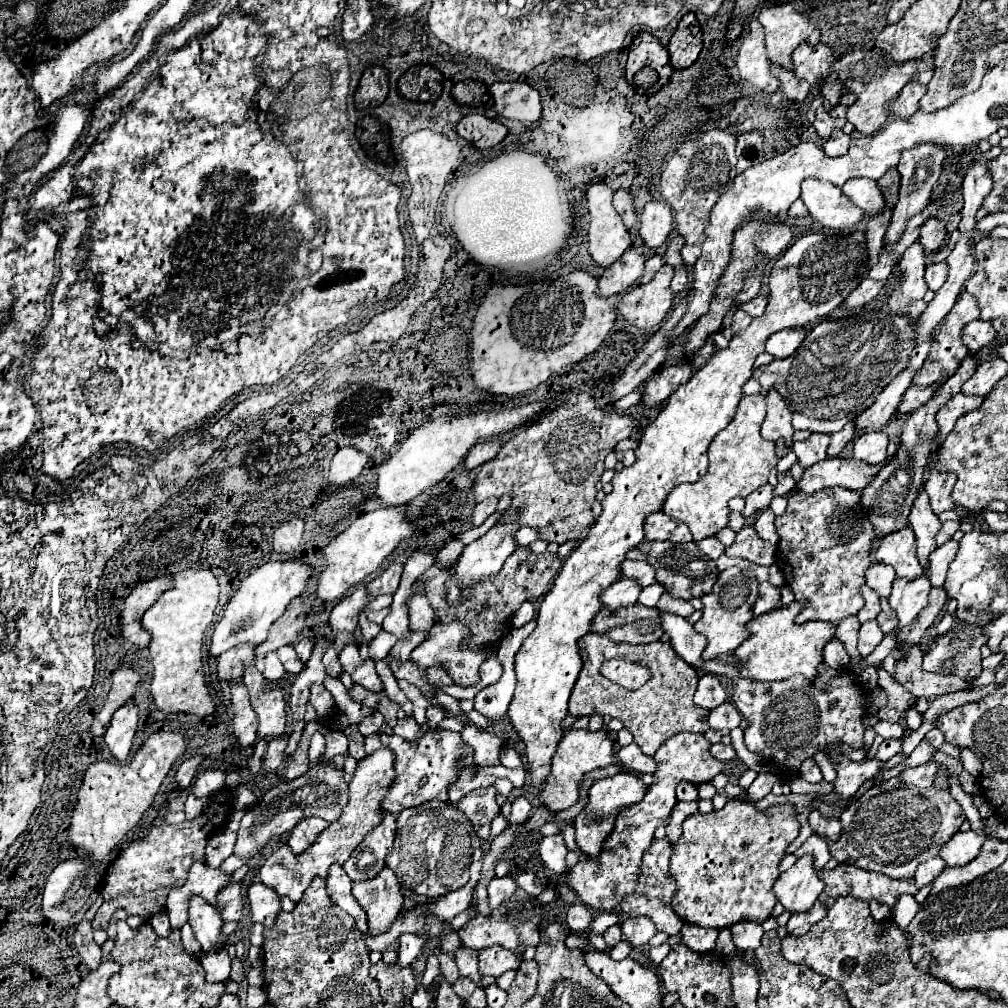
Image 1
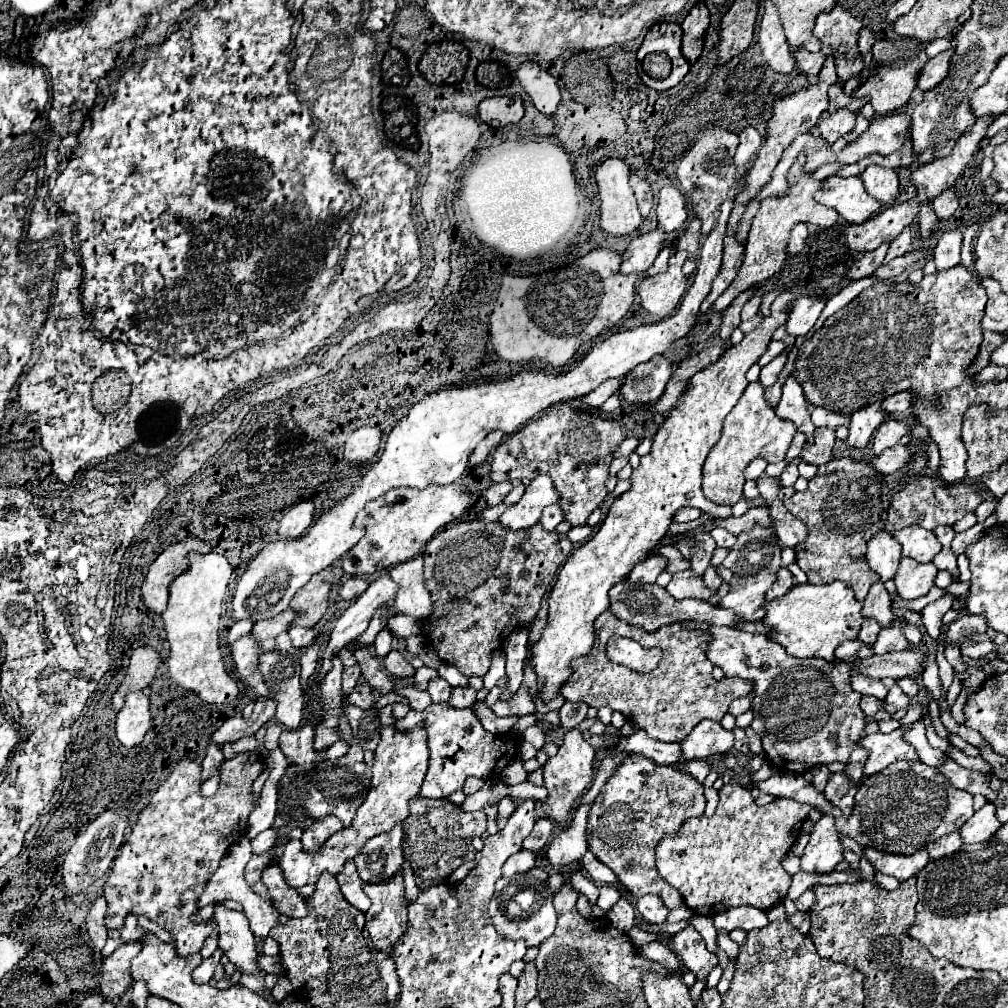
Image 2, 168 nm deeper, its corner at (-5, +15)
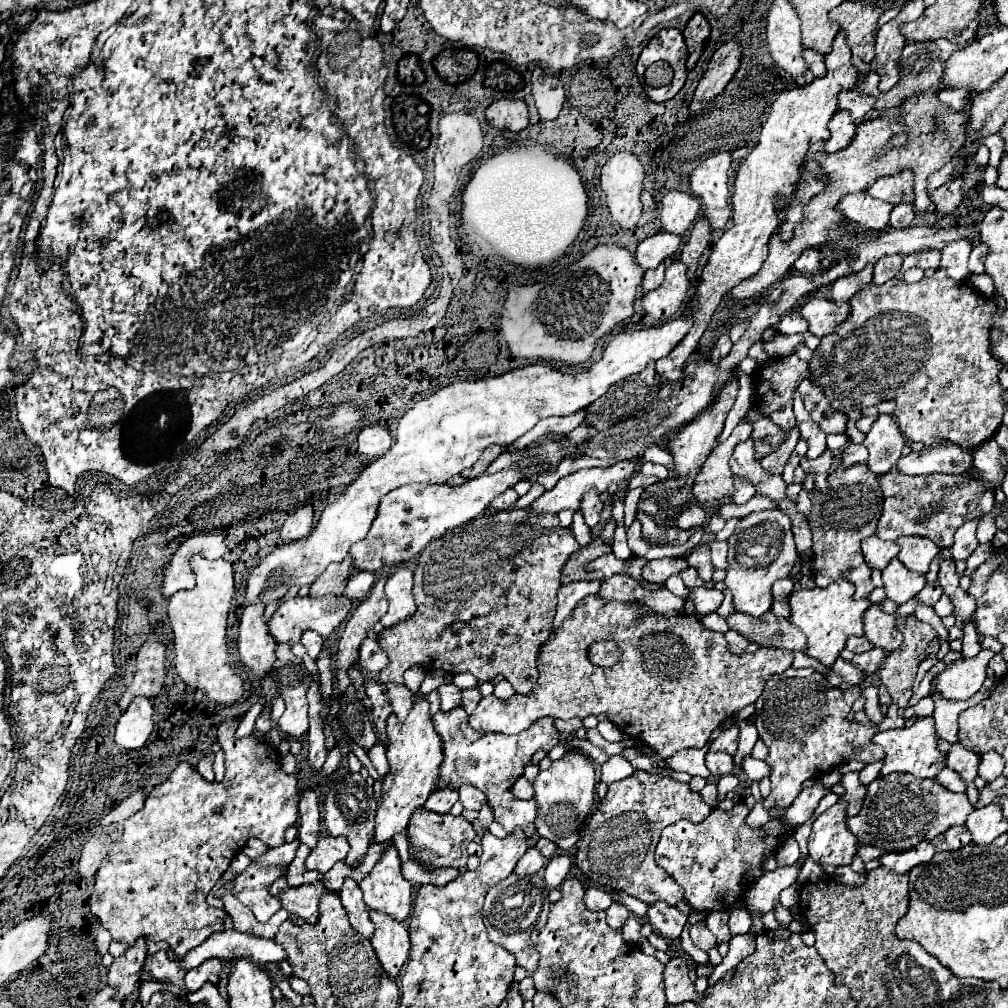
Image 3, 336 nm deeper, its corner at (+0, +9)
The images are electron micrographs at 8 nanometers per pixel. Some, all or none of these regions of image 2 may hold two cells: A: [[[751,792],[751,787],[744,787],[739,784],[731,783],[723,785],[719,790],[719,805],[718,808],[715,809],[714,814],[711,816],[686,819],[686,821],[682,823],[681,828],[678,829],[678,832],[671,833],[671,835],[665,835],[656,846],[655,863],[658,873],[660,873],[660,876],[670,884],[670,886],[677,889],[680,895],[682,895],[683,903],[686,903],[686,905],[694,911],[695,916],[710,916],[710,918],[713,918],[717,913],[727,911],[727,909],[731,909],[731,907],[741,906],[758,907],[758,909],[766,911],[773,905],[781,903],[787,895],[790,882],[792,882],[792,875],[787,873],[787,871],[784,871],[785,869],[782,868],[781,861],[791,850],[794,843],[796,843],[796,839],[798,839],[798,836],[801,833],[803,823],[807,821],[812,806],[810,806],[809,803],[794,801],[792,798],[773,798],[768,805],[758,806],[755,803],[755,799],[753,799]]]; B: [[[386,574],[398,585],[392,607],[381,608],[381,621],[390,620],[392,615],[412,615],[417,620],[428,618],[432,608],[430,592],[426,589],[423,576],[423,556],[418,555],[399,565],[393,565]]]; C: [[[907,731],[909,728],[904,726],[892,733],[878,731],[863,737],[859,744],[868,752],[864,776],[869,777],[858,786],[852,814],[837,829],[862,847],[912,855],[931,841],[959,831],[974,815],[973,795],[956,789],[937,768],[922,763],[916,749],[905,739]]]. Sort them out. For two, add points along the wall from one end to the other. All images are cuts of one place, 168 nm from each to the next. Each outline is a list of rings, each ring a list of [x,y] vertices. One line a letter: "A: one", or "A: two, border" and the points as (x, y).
A: one
B: one
C: two, border (919, 760), (897, 760), (869, 776)

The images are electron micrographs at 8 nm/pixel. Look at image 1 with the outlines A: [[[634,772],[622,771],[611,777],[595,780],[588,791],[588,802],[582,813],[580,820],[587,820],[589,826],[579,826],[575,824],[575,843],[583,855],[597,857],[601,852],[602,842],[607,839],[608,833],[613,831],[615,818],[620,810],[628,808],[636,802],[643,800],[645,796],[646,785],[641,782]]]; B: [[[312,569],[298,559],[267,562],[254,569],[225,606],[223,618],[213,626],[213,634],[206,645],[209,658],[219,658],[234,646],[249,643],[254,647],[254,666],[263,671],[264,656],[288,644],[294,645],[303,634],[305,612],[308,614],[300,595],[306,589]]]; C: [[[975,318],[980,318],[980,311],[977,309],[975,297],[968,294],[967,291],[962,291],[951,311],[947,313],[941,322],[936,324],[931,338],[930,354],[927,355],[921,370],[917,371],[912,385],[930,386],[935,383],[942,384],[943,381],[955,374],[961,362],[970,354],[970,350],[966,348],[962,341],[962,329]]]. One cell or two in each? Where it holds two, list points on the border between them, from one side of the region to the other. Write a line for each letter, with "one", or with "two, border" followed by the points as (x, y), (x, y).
A: one
B: two, border (299, 597), (295, 596), (288, 603), (284, 611), (269, 627), (266, 638), (254, 647)
C: one

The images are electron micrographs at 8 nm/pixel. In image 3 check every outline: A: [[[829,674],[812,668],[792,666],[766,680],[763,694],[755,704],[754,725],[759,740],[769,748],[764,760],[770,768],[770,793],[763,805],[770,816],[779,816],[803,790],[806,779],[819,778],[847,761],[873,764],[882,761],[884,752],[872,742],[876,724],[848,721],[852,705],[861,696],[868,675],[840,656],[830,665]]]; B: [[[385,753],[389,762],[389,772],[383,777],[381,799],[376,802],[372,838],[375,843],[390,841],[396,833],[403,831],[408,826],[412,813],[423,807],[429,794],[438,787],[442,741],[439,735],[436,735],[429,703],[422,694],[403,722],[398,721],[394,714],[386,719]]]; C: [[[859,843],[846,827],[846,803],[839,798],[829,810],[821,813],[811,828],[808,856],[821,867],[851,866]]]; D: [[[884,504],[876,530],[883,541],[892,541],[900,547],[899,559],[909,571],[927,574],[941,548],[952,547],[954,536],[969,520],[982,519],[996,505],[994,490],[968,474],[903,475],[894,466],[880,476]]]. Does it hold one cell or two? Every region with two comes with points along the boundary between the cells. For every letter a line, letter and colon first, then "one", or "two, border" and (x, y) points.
A: two, border (826, 674), (826, 678), (834, 686), (843, 690), (855, 685), (862, 686)
B: one
C: one
D: two, border (896, 541), (900, 536), (919, 535), (928, 538), (940, 548)

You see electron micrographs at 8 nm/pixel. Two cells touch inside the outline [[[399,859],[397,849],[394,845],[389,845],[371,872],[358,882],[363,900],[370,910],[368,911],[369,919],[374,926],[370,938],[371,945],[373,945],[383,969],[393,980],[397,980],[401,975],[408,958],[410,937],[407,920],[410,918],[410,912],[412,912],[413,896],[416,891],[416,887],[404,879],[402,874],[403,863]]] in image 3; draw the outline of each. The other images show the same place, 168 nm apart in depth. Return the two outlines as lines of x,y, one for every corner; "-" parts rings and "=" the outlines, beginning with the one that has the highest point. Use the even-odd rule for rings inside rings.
389,845
371,872
358,882
369,910
407,922
412,912
416,887
403,877
403,863
394,845
=
368,911
374,931
370,938
375,954
387,975
397,980
407,961
410,937
407,922
396,921
390,915

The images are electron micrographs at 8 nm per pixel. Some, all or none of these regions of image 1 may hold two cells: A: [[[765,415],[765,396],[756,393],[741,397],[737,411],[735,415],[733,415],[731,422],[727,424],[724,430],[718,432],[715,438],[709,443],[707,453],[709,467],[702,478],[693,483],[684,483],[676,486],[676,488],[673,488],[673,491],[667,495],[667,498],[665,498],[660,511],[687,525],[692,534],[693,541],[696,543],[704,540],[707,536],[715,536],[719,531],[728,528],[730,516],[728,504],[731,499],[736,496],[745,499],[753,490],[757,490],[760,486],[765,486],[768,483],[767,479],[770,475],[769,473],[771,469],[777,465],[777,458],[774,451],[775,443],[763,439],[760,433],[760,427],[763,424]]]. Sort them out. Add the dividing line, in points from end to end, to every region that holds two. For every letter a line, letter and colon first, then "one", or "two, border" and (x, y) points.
A: one

